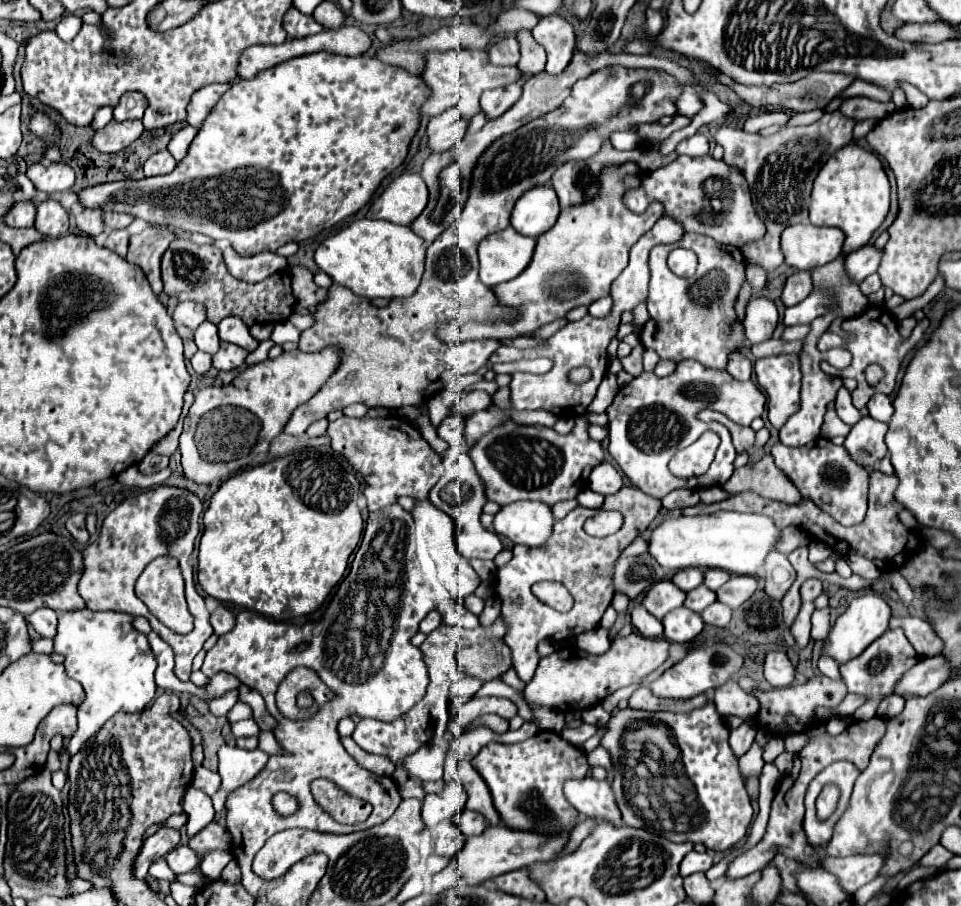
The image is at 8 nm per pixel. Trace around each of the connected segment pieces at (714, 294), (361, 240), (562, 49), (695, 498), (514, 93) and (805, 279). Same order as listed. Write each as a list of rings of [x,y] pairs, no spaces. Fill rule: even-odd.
[[[686,233],[682,241],[672,245],[656,245],[650,251],[650,273],[648,321],[656,323],[646,321],[640,333],[644,347],[654,349],[662,359],[672,359],[676,363],[696,359],[710,369],[724,369],[730,351],[740,349],[740,343],[744,341],[742,325],[734,325],[734,303],[742,283],[746,281],[746,265],[740,251],[732,245],[722,245],[708,235]],[[676,247],[692,249],[698,255],[698,271],[692,279],[680,279],[668,269],[666,257]]]
[[[356,219],[340,233],[324,239],[314,253],[320,271],[328,273],[334,283],[348,287],[354,295],[376,297],[410,297],[418,289],[424,273],[426,243],[410,227],[390,225],[388,221]]]
[[[560,15],[540,17],[538,25],[532,29],[532,35],[548,53],[548,63],[544,71],[552,75],[562,73],[574,53],[576,35],[572,23],[568,23],[566,17]]]
[[[677,489],[662,499],[666,509],[682,509],[682,507],[696,505],[699,501],[700,496],[696,489]]]
[[[524,75],[506,85],[506,87],[498,87],[498,89],[490,89],[490,91],[484,91],[482,97],[480,97],[480,107],[482,111],[488,115],[488,119],[496,119],[500,117],[502,113],[506,113],[522,95],[522,85],[528,81],[530,75]]]
[[[796,271],[786,279],[784,291],[782,291],[782,303],[786,307],[796,305],[800,301],[804,301],[808,295],[812,293],[812,277],[810,271]]]

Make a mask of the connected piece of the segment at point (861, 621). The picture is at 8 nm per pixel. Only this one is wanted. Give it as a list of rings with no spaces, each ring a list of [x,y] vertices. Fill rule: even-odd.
[[[866,593],[862,597],[852,599],[848,609],[838,617],[838,621],[834,623],[834,627],[828,635],[830,645],[826,647],[826,653],[832,655],[834,659],[838,659],[838,663],[846,663],[848,659],[860,655],[872,641],[876,641],[888,629],[890,617],[892,617],[892,611],[890,611],[888,603],[874,593]]]

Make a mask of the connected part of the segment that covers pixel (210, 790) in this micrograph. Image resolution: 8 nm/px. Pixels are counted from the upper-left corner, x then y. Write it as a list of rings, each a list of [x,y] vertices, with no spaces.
[[[198,767],[198,769],[194,771],[192,785],[194,785],[196,789],[200,789],[202,793],[206,793],[206,795],[212,797],[212,795],[220,789],[220,775],[208,771],[206,767]]]

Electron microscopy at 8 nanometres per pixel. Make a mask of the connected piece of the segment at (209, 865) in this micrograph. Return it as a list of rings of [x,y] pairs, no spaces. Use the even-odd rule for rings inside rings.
[[[218,851],[218,853],[208,853],[202,861],[202,873],[206,873],[206,877],[216,879],[220,877],[222,869],[230,863],[230,853],[228,851]]]

